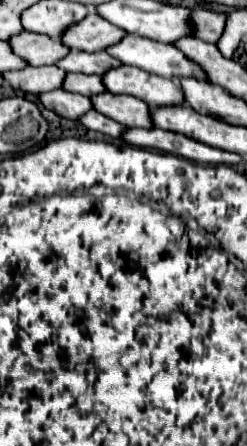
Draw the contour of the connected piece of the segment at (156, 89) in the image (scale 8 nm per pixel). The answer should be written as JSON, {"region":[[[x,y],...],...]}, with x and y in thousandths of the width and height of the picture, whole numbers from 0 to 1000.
{"region":[[[486,146],[413,168],[413,186],[445,209],[502,209],[575,222],[607,240],[648,235],[729,235],[745,213],[713,177],[664,177],[615,164],[591,164],[534,146]]]}

